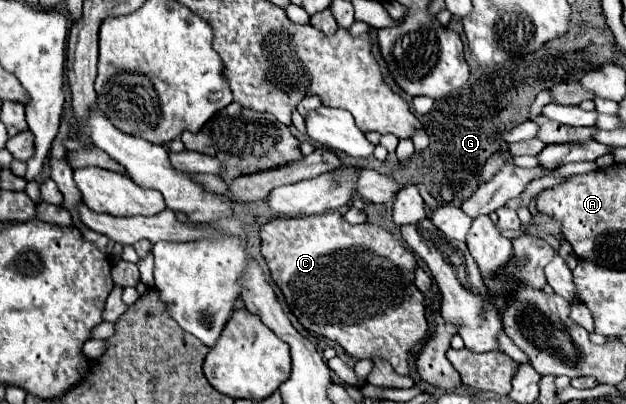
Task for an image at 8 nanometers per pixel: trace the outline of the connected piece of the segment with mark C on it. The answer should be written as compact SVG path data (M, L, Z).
M339 212L269 220L261 226L261 240L261 254L271 278L305 330L337 342L357 360L381 356L397 374L409 374L409 350L427 334L425 298L413 282L417 260L409 248L403 248L397 238L377 224L347 224Z

